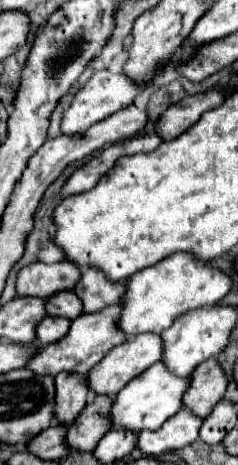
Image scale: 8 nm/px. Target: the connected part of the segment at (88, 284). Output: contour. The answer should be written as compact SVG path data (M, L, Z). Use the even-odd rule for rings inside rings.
M87 268L81 272L79 282L75 284L73 292L79 296L83 302L83 312L99 312L111 304L119 304L125 286L123 284L111 284L107 282L105 274L95 268Z

